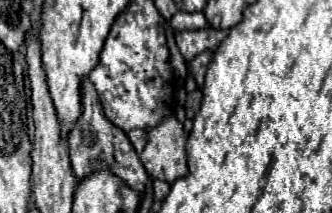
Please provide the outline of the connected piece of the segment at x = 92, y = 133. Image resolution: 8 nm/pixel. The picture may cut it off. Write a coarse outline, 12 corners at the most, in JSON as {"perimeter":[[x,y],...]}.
{"perimeter":[[84,78],[66,138],[78,180],[110,168],[142,194],[150,176]]}

